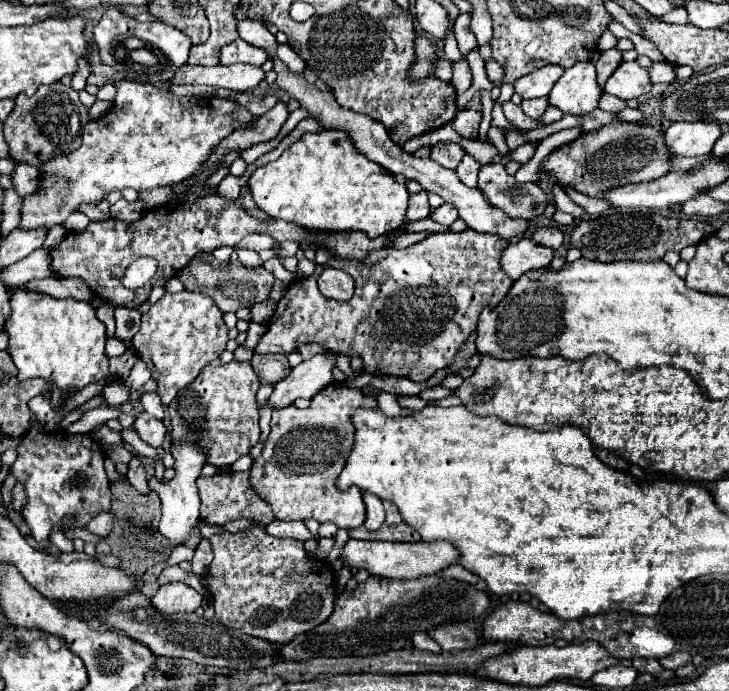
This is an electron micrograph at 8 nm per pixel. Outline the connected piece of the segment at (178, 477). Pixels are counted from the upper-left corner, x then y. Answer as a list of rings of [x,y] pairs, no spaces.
[[[172,442],[170,446],[170,452],[174,456],[174,478],[166,484],[162,484],[160,480],[156,480],[156,476],[152,474],[148,484],[150,488],[158,494],[160,502],[162,502],[162,518],[160,518],[160,524],[158,524],[158,530],[162,536],[168,538],[168,542],[172,542],[174,546],[176,544],[182,544],[192,528],[196,526],[196,522],[200,520],[198,518],[198,508],[200,508],[200,498],[198,498],[198,488],[196,488],[196,480],[200,476],[200,470],[202,466],[206,464],[206,454],[208,450],[202,448],[200,444],[196,442]]]

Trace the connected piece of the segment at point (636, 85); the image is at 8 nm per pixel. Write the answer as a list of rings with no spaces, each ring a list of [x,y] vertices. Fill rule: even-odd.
[[[622,62],[616,72],[608,78],[604,92],[614,94],[622,100],[632,100],[652,90],[650,74],[638,62]]]

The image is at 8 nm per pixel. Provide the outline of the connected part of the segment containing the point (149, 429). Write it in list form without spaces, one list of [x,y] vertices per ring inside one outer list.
[[[142,414],[142,416],[138,416],[136,418],[136,432],[138,432],[138,436],[146,442],[146,444],[150,444],[152,448],[160,448],[162,444],[164,444],[164,438],[166,438],[166,428],[164,428],[164,424],[160,422],[160,420],[156,420],[156,418],[152,418],[150,414]]]

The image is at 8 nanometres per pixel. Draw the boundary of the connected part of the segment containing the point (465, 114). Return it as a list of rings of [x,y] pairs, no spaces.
[[[464,109],[457,111],[451,123],[459,135],[468,139],[476,139],[478,138],[481,120],[482,115],[480,112]]]

